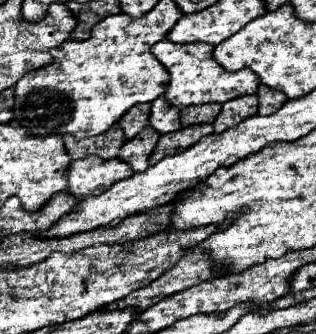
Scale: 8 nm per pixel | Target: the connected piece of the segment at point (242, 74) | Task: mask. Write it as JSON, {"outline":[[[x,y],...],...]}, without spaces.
{"outline":[[[163,39],[153,45],[153,55],[165,65],[165,69],[171,75],[169,85],[165,87],[165,97],[169,103],[173,103],[177,109],[185,109],[191,105],[203,105],[203,103],[225,103],[235,97],[257,93],[259,77],[255,77],[249,69],[239,71],[227,71],[223,69],[215,57],[213,57],[213,45],[203,43],[189,43],[189,45],[177,45],[169,39]]]}

